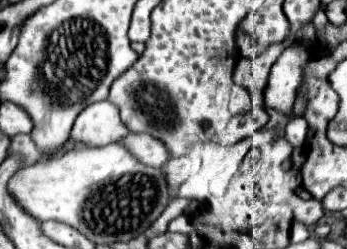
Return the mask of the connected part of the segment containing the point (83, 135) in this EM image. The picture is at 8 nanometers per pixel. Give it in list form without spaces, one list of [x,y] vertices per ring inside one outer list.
[[[103,100],[101,104],[91,104],[89,108],[81,110],[69,138],[77,146],[105,146],[121,140],[121,136],[127,134],[129,130],[121,124],[117,108]]]

